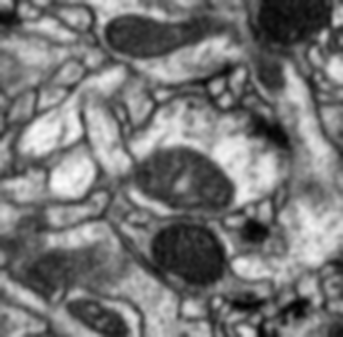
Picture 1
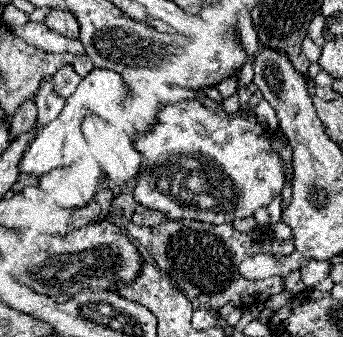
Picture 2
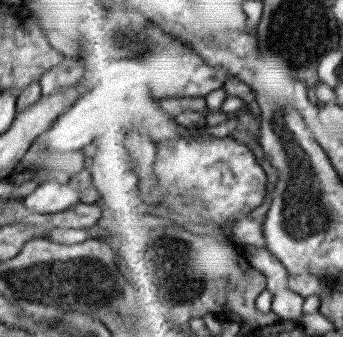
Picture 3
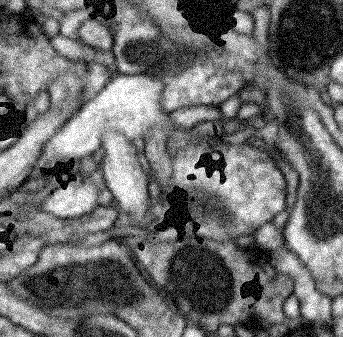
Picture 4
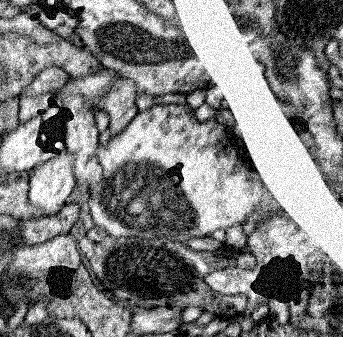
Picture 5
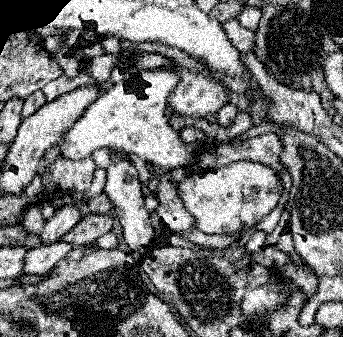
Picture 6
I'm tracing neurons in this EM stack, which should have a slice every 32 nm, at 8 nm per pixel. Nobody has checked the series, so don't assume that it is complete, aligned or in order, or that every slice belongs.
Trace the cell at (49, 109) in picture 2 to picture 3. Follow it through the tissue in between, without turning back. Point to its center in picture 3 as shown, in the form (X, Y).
(67, 74)

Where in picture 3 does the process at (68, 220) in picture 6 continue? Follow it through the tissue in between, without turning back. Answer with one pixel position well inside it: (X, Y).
(49, 198)

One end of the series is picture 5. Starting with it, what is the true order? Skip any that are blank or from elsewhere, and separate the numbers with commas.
5, 1, 2, 4, 3, 6

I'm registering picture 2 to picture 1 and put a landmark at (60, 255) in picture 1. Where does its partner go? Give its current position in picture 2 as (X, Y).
(66, 259)

